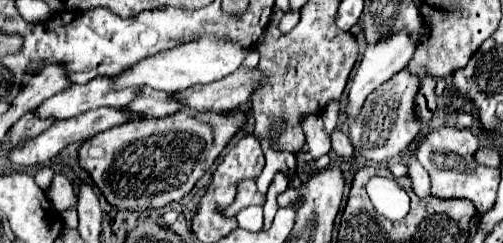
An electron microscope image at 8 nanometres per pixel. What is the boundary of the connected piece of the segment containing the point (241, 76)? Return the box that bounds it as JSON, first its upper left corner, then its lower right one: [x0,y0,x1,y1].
[173,68,261,112]

